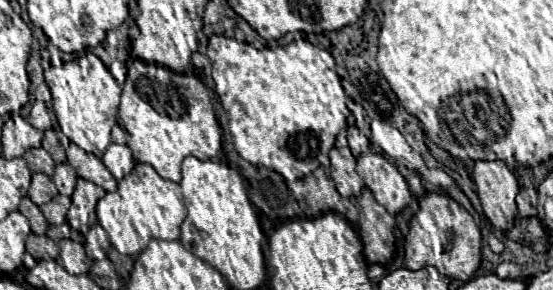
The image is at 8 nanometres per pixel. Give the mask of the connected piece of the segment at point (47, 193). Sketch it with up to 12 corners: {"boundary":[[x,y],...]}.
{"boundary":[[32,174],[28,196],[48,204],[58,190],[46,174]]}

